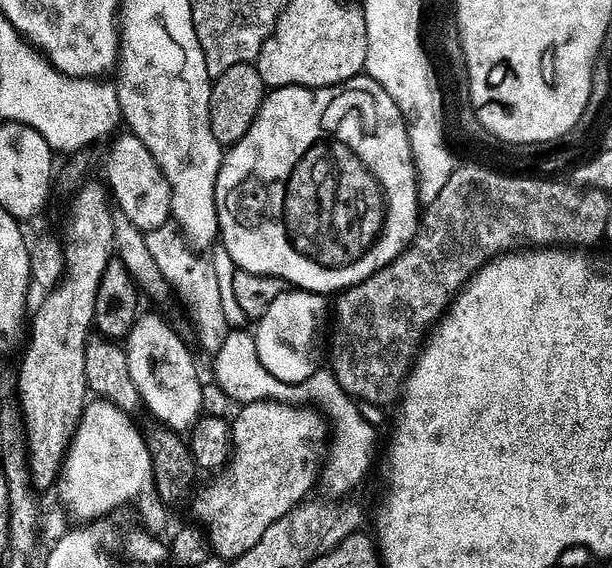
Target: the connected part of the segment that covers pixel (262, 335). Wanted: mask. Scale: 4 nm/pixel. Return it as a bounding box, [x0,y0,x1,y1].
[255,289,331,384]

